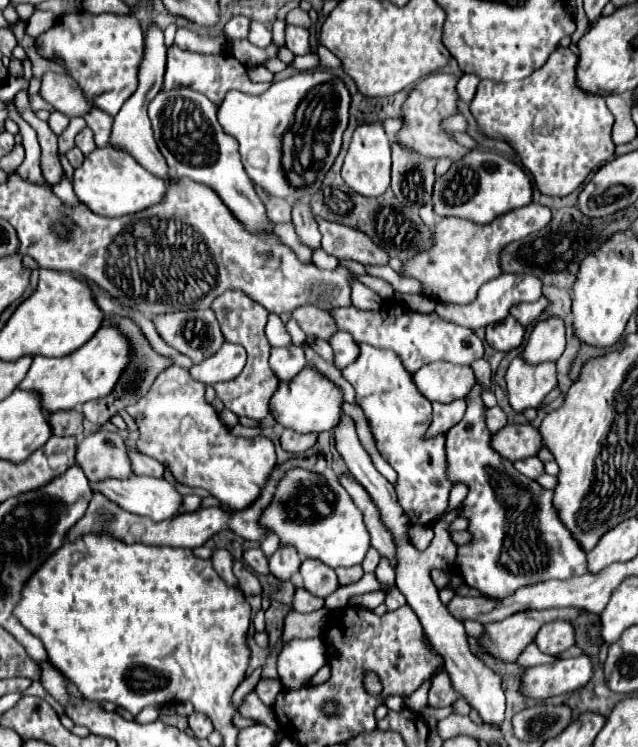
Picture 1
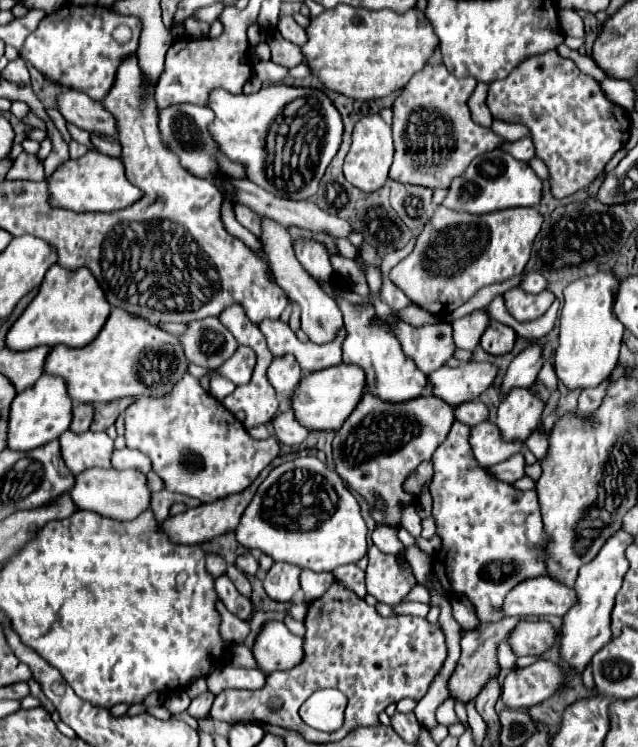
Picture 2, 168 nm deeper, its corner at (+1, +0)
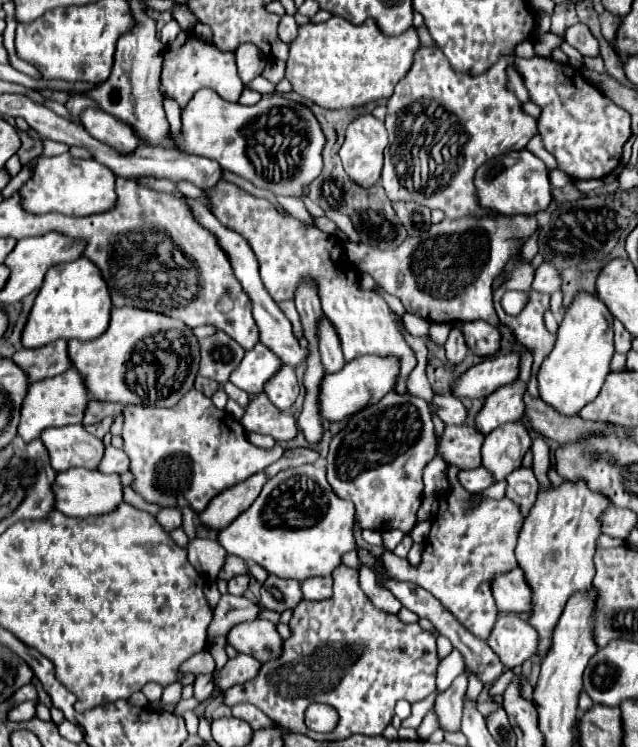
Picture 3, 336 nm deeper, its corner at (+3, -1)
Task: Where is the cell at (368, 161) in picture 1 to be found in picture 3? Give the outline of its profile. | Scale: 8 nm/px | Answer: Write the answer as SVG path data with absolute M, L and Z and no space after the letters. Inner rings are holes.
M361 115L347 127L347 137L339 149L347 175L361 187L371 187L381 177L383 149L387 147L387 131L383 121L373 115Z

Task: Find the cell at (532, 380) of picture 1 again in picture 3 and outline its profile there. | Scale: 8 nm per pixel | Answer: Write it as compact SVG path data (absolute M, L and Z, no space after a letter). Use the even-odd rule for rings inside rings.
M523 421L501 425L485 437L481 449L481 465L491 471L495 483L503 481L513 469L521 465L521 459L529 447L531 439Z

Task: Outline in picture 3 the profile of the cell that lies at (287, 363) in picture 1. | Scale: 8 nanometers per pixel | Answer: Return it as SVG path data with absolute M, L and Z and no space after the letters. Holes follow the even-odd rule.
M283 365L279 373L265 385L265 393L275 407L279 407L281 411L287 411L299 395L299 383L297 383L295 371L289 365Z

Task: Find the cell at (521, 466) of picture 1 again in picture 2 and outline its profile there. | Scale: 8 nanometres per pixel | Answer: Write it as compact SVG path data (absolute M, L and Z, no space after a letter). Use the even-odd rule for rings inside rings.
M515 454L515 456L507 458L505 462L491 466L491 472L503 482L515 482L525 476L525 458L523 458L523 454Z

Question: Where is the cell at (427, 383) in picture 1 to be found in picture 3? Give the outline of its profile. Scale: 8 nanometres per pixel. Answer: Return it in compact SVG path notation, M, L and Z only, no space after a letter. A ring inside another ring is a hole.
M497 353L465 371L453 383L455 397L487 397L519 377L519 353Z

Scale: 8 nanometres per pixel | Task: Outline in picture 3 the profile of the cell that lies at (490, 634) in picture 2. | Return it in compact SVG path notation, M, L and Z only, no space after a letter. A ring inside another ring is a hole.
M467 671L463 675L459 675L447 691L437 695L435 715L437 715L437 721L439 721L439 729L459 731L465 691L467 691Z

